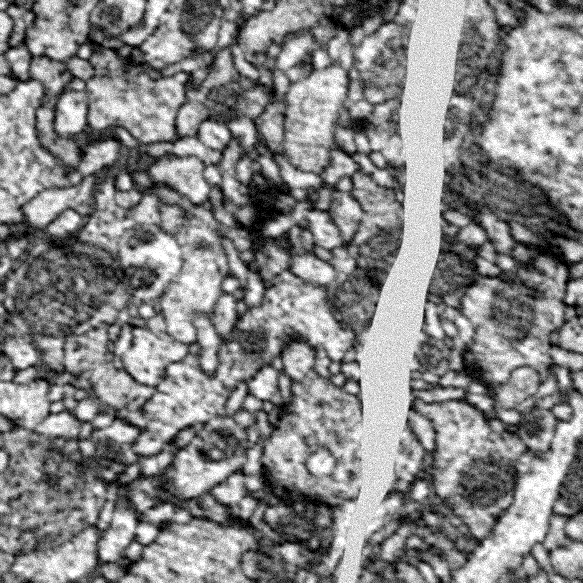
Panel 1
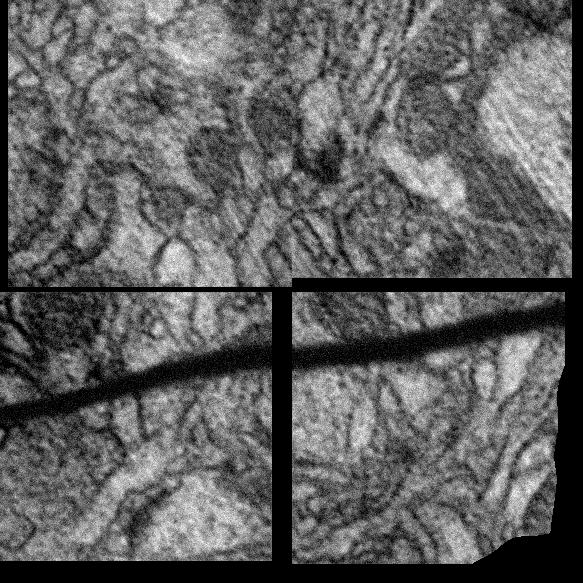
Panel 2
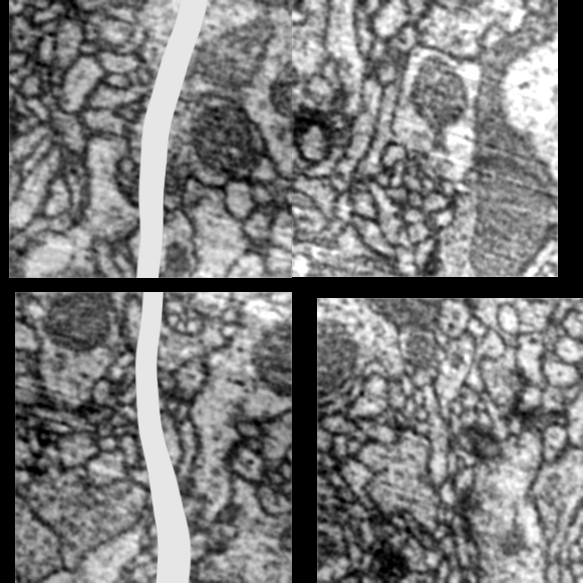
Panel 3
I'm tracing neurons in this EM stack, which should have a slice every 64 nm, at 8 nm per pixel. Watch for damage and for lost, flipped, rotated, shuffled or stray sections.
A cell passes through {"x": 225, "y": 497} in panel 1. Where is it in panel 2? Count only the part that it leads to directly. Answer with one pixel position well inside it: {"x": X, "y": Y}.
{"x": 218, "y": 417}

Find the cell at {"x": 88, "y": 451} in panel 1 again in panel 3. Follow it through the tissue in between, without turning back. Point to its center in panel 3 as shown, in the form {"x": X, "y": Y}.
{"x": 108, "y": 467}

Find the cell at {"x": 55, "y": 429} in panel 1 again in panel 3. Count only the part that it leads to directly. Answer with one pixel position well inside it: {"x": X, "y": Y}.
{"x": 76, "y": 450}

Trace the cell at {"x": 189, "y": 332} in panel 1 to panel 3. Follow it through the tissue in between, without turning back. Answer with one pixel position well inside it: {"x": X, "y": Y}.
{"x": 218, "y": 241}

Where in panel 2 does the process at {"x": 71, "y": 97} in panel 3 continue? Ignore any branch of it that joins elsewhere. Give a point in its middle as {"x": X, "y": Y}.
{"x": 105, "y": 87}

